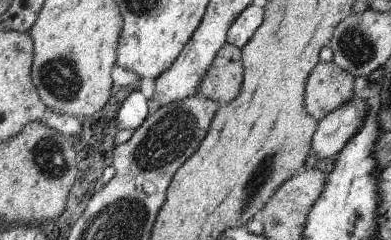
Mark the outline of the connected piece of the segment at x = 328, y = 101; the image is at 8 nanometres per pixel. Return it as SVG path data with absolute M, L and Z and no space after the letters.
M319 61L307 81L305 107L319 121L349 103L355 95L354 77L333 61Z

